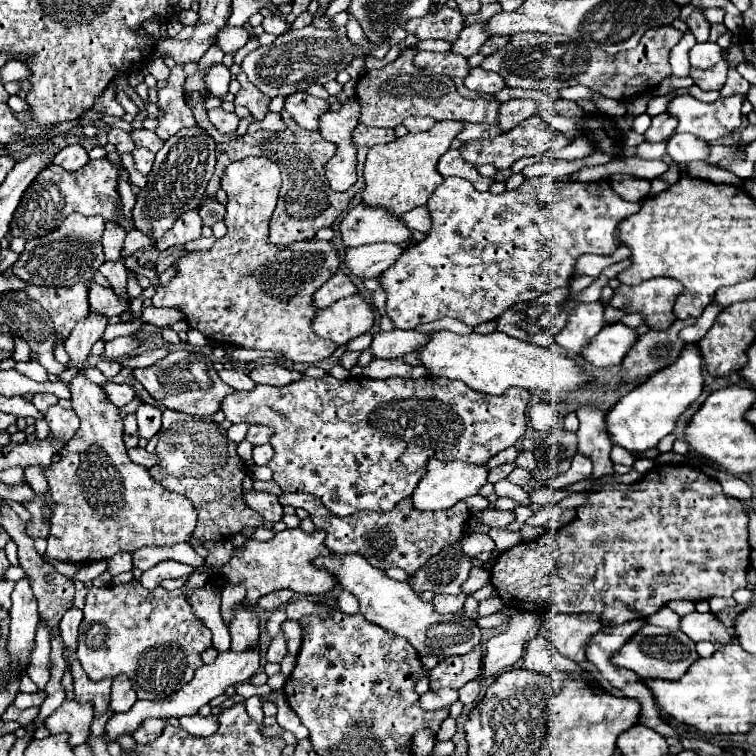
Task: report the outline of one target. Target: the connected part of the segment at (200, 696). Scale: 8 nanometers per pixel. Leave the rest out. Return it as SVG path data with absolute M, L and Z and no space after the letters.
M250 649L246 653L234 653L234 651L218 653L216 661L212 665L200 667L196 671L194 679L188 685L184 685L178 693L172 693L172 695L168 695L164 699L156 699L156 701L136 701L128 713L114 713L106 723L104 739L106 739L106 743L112 743L112 741L118 741L122 735L132 735L148 717L158 717L158 719L172 719L174 717L174 719L178 719L184 715L196 715L202 705L220 697L228 687L248 681L258 671L258 667L260 667L258 649Z

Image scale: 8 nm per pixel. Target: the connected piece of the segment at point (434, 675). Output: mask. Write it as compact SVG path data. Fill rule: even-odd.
M474 647L466 655L446 657L430 671L430 691L438 691L442 687L462 689L468 681L480 675L480 661L482 661L480 647Z

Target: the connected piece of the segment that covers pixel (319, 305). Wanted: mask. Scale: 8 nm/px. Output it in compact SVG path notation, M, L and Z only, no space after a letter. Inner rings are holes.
M336 273L332 275L316 293L314 293L314 307L316 309L324 309L332 303L336 303L338 299L344 299L344 297L350 297L356 293L356 287L354 283L350 281L348 275L344 273Z

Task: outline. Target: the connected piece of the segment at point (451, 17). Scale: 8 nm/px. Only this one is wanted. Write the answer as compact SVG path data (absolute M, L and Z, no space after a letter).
M442 7L436 15L426 13L426 17L410 19L406 23L406 31L416 35L418 39L444 39L454 41L462 29L462 15L454 9Z

